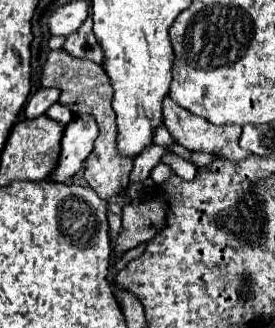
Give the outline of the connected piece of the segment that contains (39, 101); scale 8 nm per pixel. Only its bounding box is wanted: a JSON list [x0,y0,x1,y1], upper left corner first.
[25,88,59,118]

